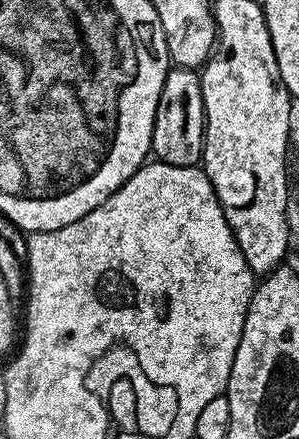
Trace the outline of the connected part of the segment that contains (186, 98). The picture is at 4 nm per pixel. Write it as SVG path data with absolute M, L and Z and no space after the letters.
M173 66L162 85L162 97L158 97L158 113L154 117L151 154L159 162L179 167L194 167L204 157L204 102L199 74L190 67Z

